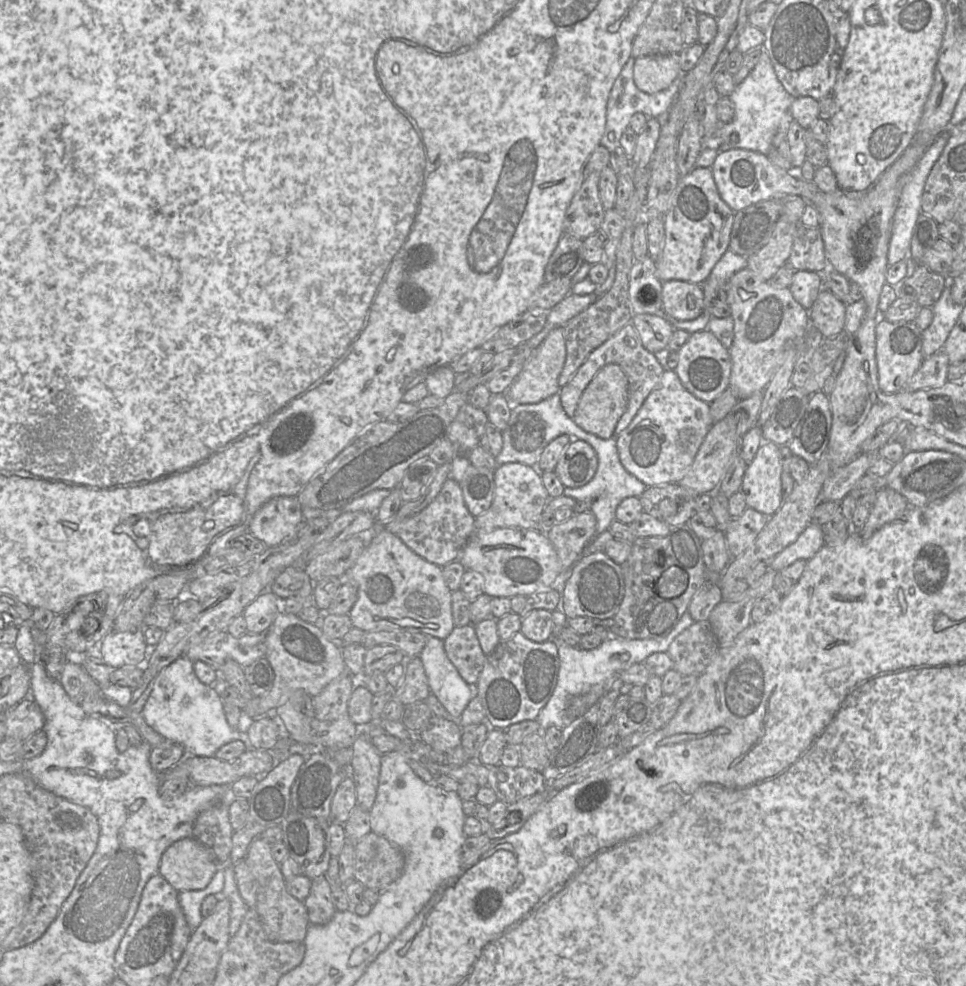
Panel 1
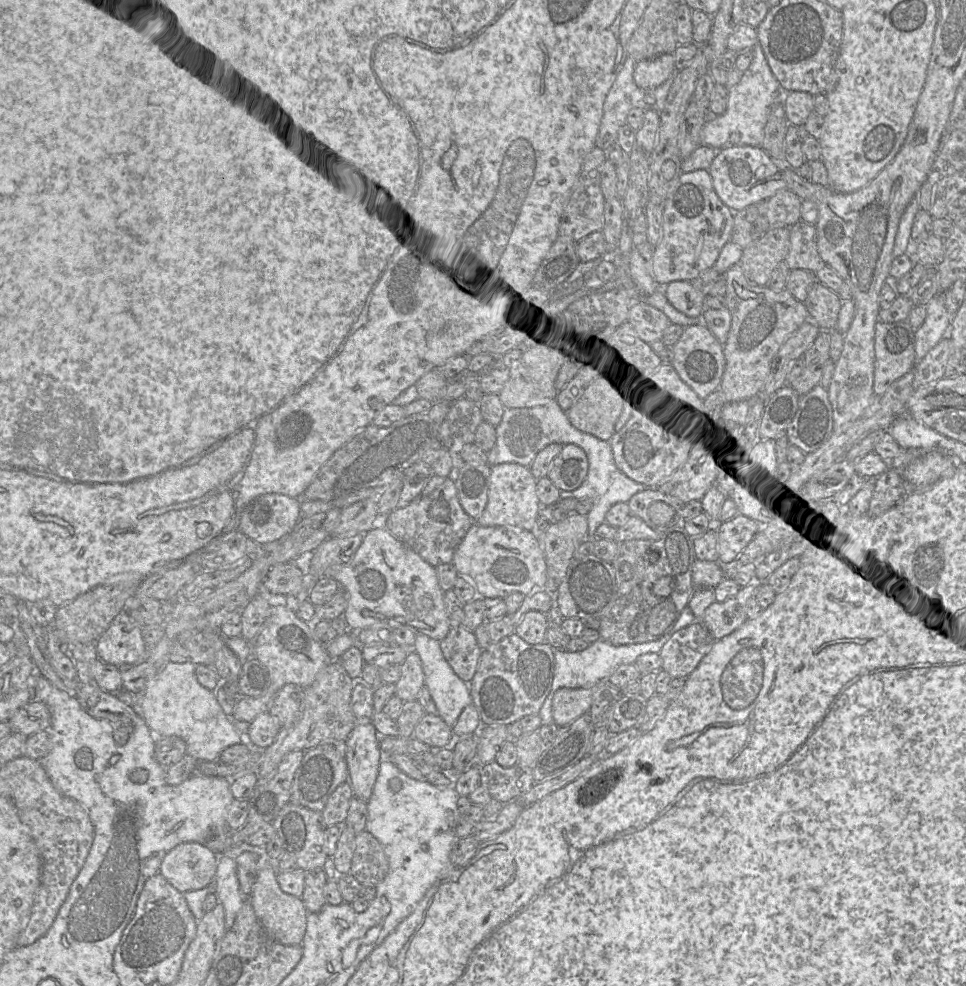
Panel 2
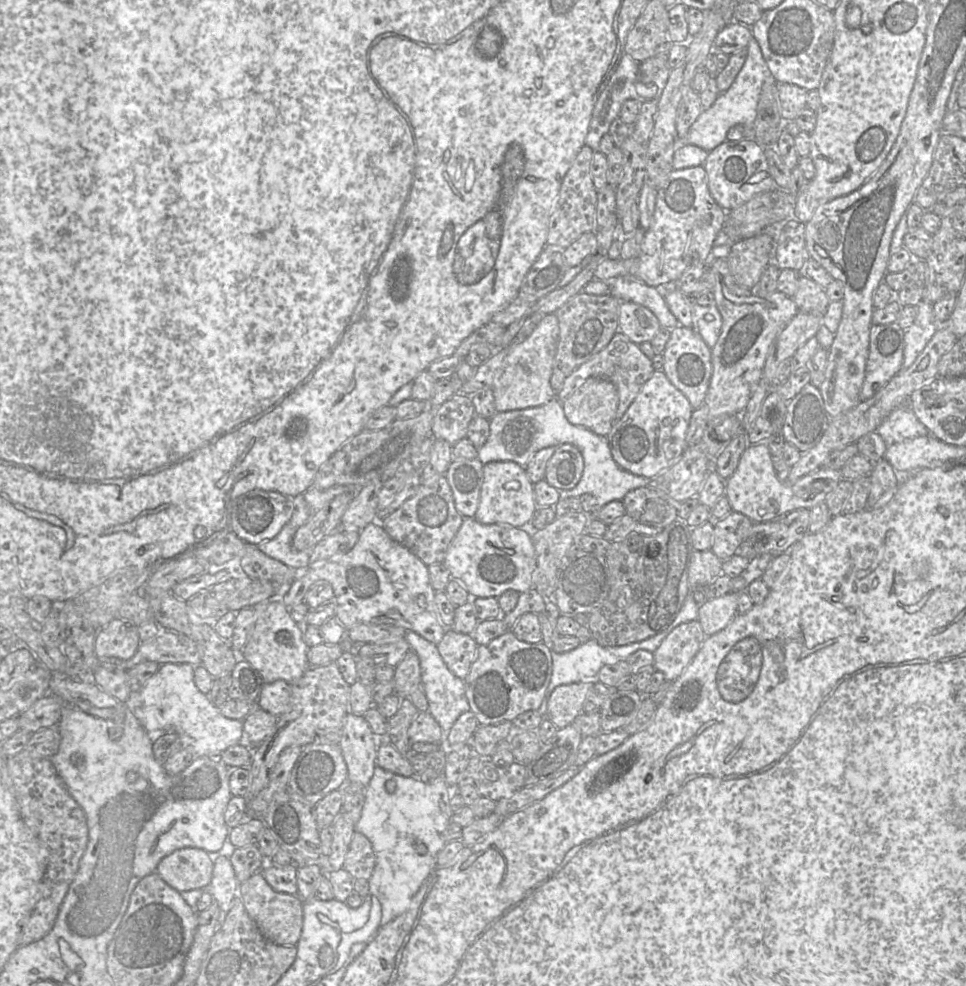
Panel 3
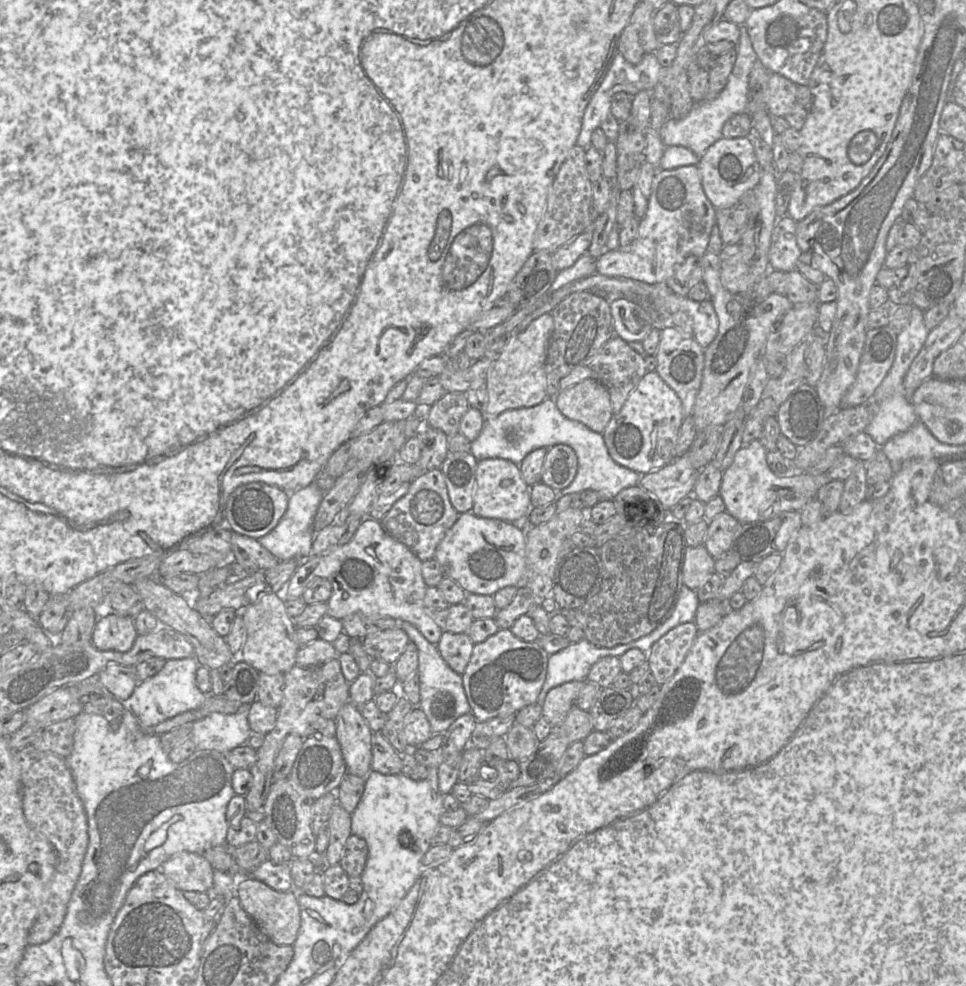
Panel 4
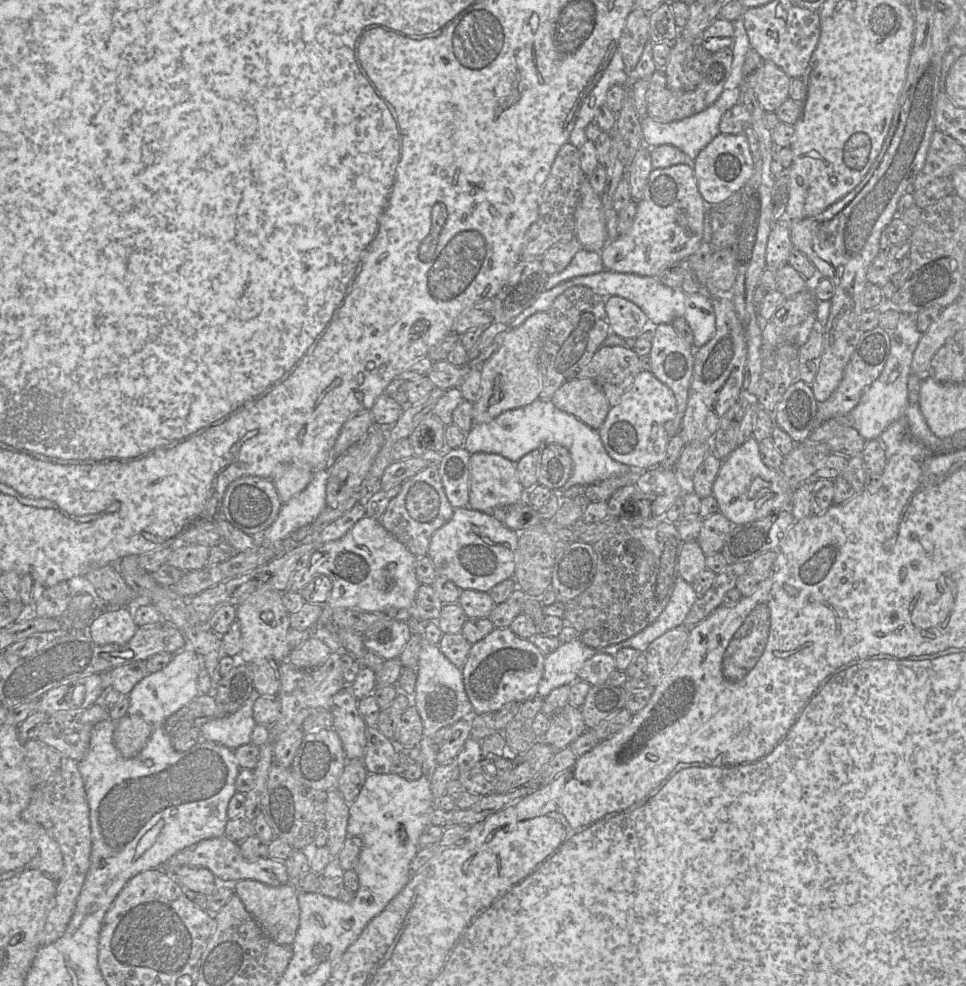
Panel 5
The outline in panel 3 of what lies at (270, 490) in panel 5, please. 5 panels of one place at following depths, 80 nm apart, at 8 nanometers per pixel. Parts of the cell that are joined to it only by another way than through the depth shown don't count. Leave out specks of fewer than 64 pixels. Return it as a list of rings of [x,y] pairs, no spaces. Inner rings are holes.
[[[254,489],[242,494],[234,501],[230,514],[230,530],[244,542],[259,545],[276,537],[291,519],[293,511],[293,497],[276,491]]]

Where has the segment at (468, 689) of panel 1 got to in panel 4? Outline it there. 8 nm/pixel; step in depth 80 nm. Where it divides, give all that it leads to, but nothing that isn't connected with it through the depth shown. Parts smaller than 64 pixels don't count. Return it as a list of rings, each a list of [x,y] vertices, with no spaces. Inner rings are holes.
[[[401,621],[401,628],[418,647],[420,704],[434,734],[443,734],[460,716],[470,713],[471,707],[464,691],[462,675],[453,671],[441,656],[437,645],[430,643],[410,622]]]

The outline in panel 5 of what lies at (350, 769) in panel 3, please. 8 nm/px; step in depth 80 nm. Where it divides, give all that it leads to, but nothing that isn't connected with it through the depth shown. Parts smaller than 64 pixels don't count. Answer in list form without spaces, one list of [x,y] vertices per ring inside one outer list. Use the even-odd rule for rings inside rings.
[[[350,686],[334,695],[330,712],[333,717],[333,729],[342,742],[346,761],[363,759],[366,748],[366,728]]]

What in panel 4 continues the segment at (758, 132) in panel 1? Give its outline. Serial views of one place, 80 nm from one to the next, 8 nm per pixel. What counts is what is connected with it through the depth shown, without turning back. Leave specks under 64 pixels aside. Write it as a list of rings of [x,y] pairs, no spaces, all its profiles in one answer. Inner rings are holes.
[[[745,25],[740,26],[740,37],[736,45],[737,57],[725,88],[711,101],[696,103],[687,116],[682,119],[669,119],[660,130],[663,144],[683,146],[699,158],[716,141],[723,137],[722,128],[725,122],[736,114],[748,113],[749,74],[758,59]]]

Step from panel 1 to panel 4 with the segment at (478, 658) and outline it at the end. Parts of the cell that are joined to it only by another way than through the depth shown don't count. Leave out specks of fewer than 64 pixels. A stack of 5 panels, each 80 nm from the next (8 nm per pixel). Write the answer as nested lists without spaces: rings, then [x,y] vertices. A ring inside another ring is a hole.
[[[444,631],[437,648],[449,667],[462,675],[471,658],[474,645],[467,633]]]

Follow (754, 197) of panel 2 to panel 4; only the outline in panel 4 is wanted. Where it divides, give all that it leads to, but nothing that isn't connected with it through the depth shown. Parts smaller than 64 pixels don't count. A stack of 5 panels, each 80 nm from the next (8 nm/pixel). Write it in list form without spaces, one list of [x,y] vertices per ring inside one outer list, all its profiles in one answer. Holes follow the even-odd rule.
[[[722,137],[700,157],[697,167],[703,191],[716,209],[729,208],[760,181],[762,168],[754,148],[746,137],[727,139]]]

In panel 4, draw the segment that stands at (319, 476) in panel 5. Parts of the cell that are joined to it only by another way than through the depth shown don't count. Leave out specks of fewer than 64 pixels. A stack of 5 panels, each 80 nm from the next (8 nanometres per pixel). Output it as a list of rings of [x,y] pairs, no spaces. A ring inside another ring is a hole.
[[[316,479],[308,486],[290,493],[286,513],[272,531],[258,539],[261,545],[280,561],[311,557],[314,538],[318,534],[314,530],[314,520],[324,495]]]

